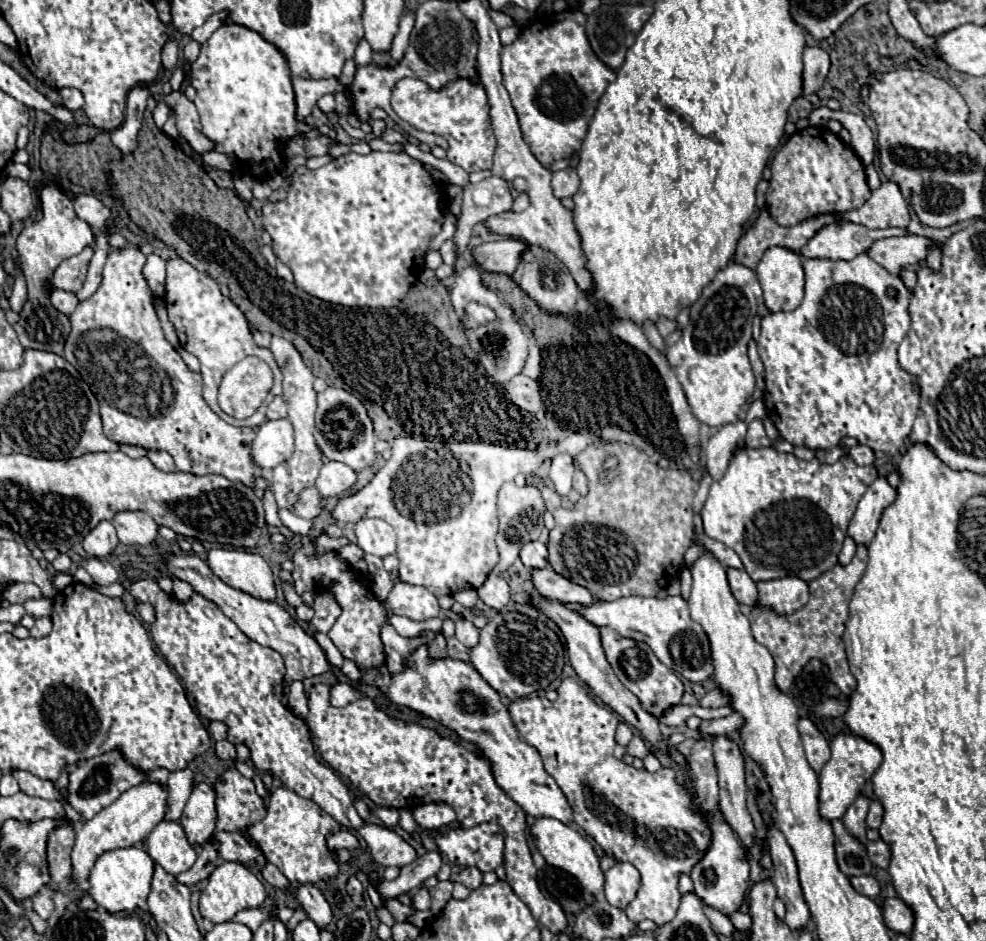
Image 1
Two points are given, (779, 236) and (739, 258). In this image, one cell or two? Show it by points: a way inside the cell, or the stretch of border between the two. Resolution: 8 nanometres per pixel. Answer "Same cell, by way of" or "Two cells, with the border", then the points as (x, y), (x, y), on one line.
Same cell, by way of (770, 240), (762, 247), (745, 246)

